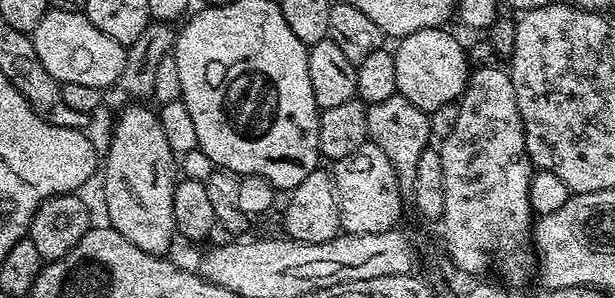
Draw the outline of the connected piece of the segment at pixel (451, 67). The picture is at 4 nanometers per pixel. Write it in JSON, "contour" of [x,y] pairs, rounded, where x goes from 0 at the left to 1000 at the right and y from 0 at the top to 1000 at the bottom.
{"contour":[[[725,94],[686,97],[647,128],[641,154],[646,211],[647,322],[665,332],[672,359],[685,359],[696,386],[707,386],[712,366],[745,342],[759,299],[763,208],[754,141],[746,141]]]}

